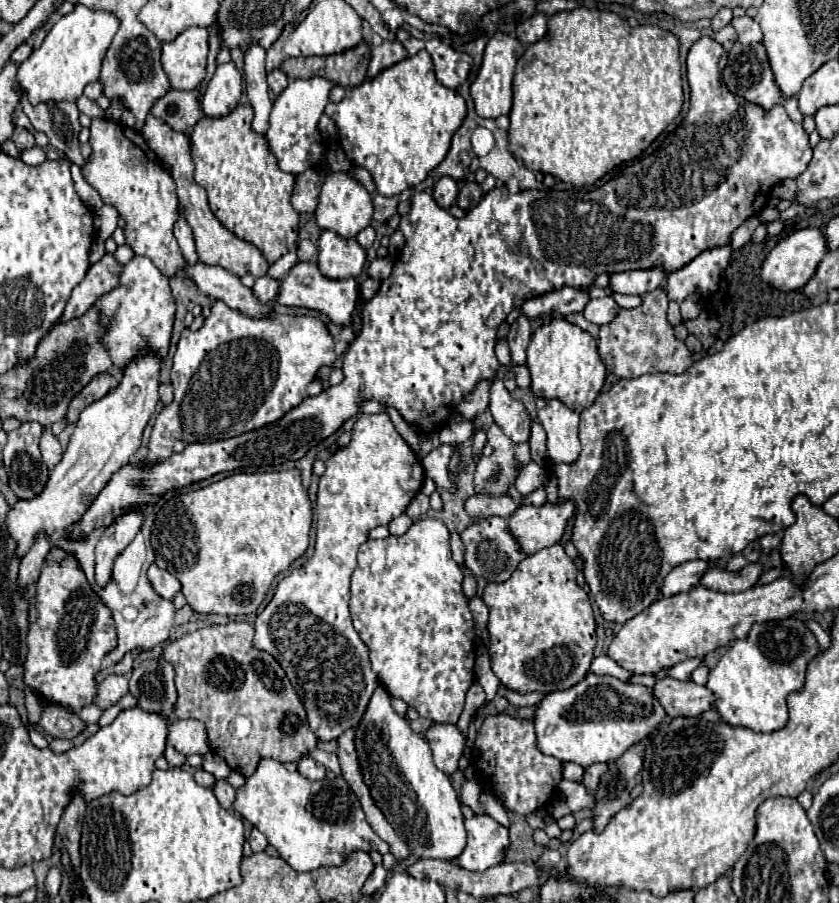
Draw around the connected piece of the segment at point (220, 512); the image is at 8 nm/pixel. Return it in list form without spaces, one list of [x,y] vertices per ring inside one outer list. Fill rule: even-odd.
[[[297,468],[285,470],[285,472],[267,472],[267,474],[233,474],[227,476],[219,482],[213,482],[205,488],[199,488],[189,494],[177,494],[171,500],[163,504],[163,508],[157,512],[153,530],[151,530],[151,546],[155,550],[155,564],[163,570],[169,570],[177,580],[181,582],[181,592],[187,598],[187,604],[197,612],[197,614],[225,614],[225,616],[245,616],[253,614],[259,604],[263,602],[265,594],[271,590],[271,584],[279,572],[285,572],[299,556],[305,554],[309,548],[309,530],[313,522],[313,512],[311,512],[311,500],[307,496],[307,490],[301,484],[301,472]]]

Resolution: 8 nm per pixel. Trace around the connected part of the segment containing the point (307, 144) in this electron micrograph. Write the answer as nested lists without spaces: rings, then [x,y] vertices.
[[[319,76],[309,80],[293,80],[273,102],[269,130],[265,132],[265,138],[283,172],[291,172],[297,176],[309,168],[325,166],[325,146],[317,124],[329,102],[331,88],[333,84]]]

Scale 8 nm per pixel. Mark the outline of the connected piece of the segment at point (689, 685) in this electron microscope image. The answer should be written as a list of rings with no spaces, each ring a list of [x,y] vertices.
[[[663,678],[651,686],[653,696],[659,700],[669,718],[699,716],[711,708],[713,694],[705,686],[697,686],[693,680],[679,682],[675,678]]]

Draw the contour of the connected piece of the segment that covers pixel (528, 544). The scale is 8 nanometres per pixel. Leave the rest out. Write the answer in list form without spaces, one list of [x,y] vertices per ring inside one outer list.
[[[559,500],[555,504],[547,502],[543,506],[521,506],[513,514],[509,530],[517,538],[523,552],[535,554],[561,542],[573,512],[575,504],[569,500]]]

